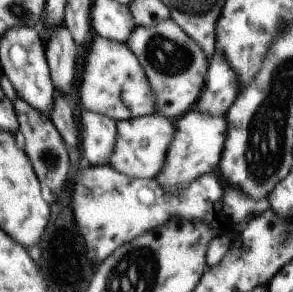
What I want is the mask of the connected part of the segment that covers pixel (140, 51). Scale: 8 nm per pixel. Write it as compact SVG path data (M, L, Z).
M169 18L155 26L135 27L129 34L125 46L137 58L151 86L157 116L174 121L195 107L205 82L208 62L201 47L197 46L178 24Z

